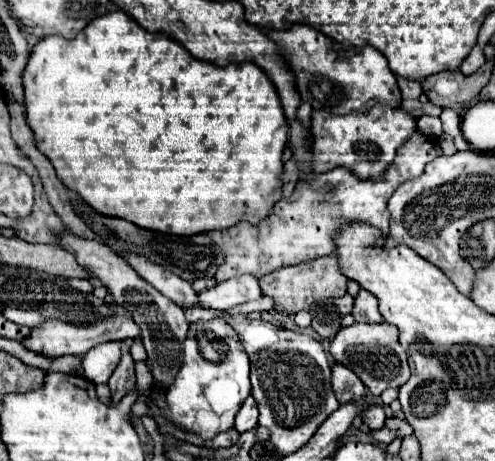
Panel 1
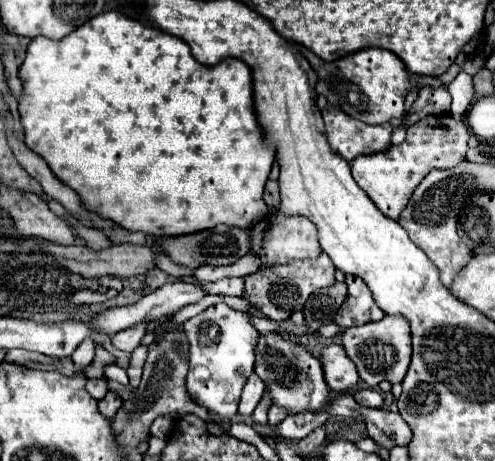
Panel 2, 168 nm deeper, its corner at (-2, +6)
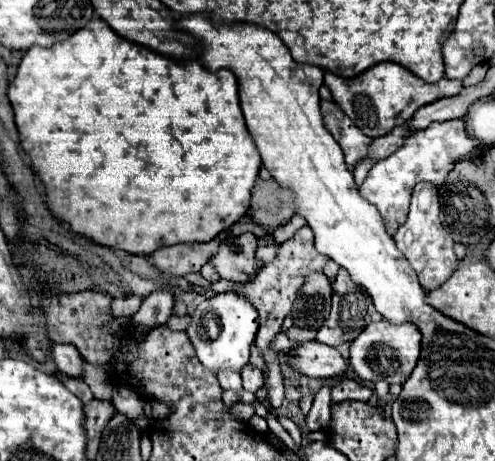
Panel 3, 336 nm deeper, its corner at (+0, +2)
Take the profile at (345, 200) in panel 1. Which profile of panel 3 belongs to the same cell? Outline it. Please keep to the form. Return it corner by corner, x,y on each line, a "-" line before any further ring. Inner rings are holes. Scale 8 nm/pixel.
448,120
448,122
432,122
426,130
416,132
406,140
402,148
398,148
392,156
386,160
380,160
376,166
370,168
368,178
364,180
360,188
360,196
374,204
386,224
386,232
394,234
408,216
410,196
418,182
430,182
432,186
438,186
446,180
448,172
454,168
454,158
470,154
478,146
476,138
466,138
466,126
464,120

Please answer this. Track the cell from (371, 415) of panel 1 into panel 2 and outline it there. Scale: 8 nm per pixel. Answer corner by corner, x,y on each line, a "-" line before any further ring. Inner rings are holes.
366,388
366,390
356,390
354,392
354,398
360,406
366,406
366,408
382,408
384,404
384,398
378,390
372,390
372,388

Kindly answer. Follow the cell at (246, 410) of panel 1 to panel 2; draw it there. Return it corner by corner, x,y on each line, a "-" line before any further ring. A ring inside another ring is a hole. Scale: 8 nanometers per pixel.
252,374
246,382
246,386
244,386
242,400
240,400
240,406
238,406
238,414
244,416
244,418
250,416
254,412
254,408
258,406
262,394
264,394
264,384
256,374

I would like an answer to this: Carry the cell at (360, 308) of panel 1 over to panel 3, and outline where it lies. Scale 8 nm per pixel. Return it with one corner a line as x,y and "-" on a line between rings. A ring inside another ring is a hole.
338,270
338,274
334,278
330,278
330,286
332,286
332,312
326,320
326,326
322,326
316,334
318,342
328,344
328,346
340,346
344,342
352,342
370,322
382,320
382,316
374,308
368,292
364,288
356,286
346,270

